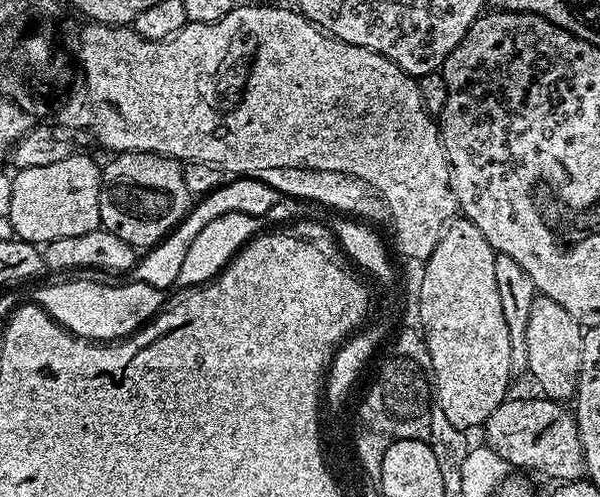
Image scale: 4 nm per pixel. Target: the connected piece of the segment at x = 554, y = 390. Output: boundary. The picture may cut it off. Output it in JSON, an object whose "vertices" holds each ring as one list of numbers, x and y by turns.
{"vertices":[[535,297,532,313,528,316,528,336,526,337,526,370,538,381,543,395,556,402,565,403,566,398,573,399,578,392,578,377,584,352,582,339,584,327,560,304,551,298]]}

